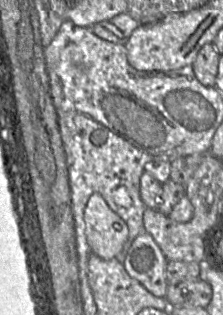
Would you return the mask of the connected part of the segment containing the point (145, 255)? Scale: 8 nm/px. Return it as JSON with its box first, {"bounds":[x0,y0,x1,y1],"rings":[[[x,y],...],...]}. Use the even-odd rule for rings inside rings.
{"bounds":[122,231,168,297],"rings":[[[146,231],[138,234],[122,258],[126,272],[156,297],[165,297],[168,287],[167,258]]]}

